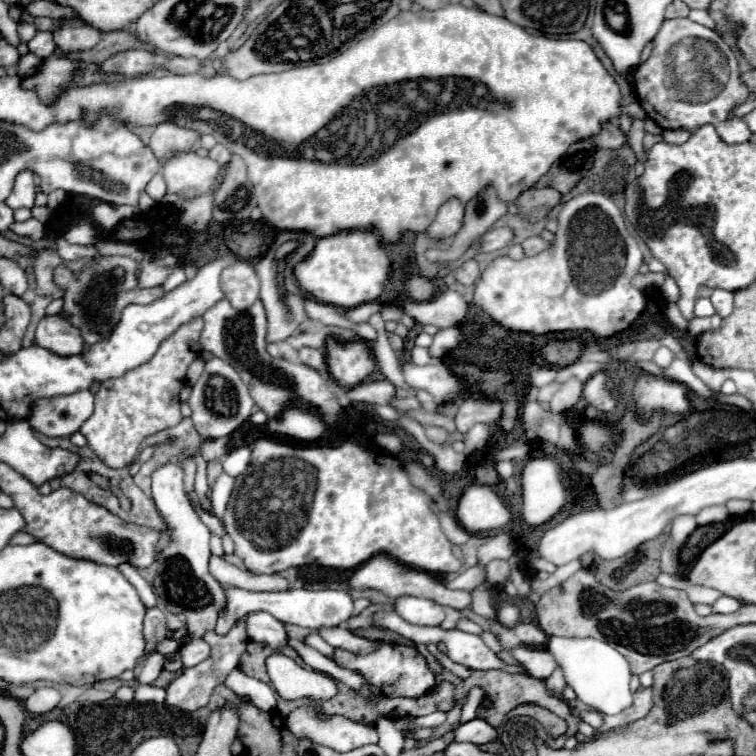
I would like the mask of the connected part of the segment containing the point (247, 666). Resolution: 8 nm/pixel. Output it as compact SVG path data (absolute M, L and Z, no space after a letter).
M255 641L247 643L247 651L241 657L241 667L249 677L255 677L267 685L271 685L271 679L267 675L267 667L265 667L265 659L271 655L271 649L265 645L257 645Z

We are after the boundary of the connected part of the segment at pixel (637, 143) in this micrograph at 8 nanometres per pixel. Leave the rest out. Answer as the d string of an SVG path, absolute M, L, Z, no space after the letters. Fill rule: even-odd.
M633 121L633 127L631 127L631 131L627 133L627 139L629 139L629 147L635 151L635 155L637 155L637 159L639 159L641 163L645 163L645 157L647 157L647 151L645 151L643 145L641 145L643 135L645 135L645 131L643 131L643 121Z

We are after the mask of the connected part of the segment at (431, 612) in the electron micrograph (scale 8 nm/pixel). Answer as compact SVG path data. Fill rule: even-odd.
M399 597L395 603L395 611L401 619L409 621L411 625L425 625L425 627L435 627L441 625L445 619L443 607L437 605L435 601L421 599L421 597Z

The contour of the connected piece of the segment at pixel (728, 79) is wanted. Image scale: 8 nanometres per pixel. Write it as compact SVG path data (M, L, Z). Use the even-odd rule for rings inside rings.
M667 19L653 43L651 57L633 75L635 95L649 119L663 129L685 129L691 133L711 123L727 143L749 141L751 129L733 111L749 99L751 91L741 79L735 51L721 35L691 19Z

